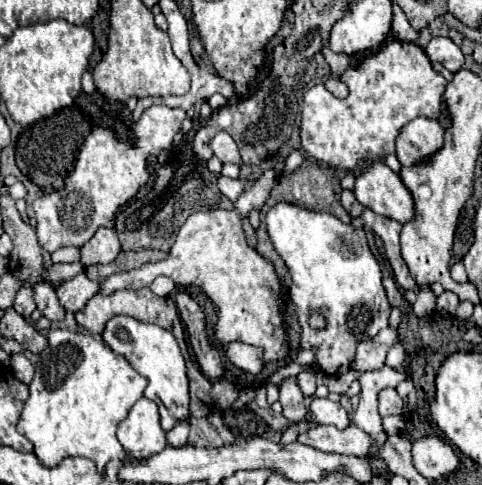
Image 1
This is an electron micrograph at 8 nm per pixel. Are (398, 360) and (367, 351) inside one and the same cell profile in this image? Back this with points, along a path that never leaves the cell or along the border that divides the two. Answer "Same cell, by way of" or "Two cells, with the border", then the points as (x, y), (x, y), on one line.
Two cells, with the border (385, 365), (387, 353), (390, 351), (390, 348), (395, 344), (395, 341), (398, 338)

